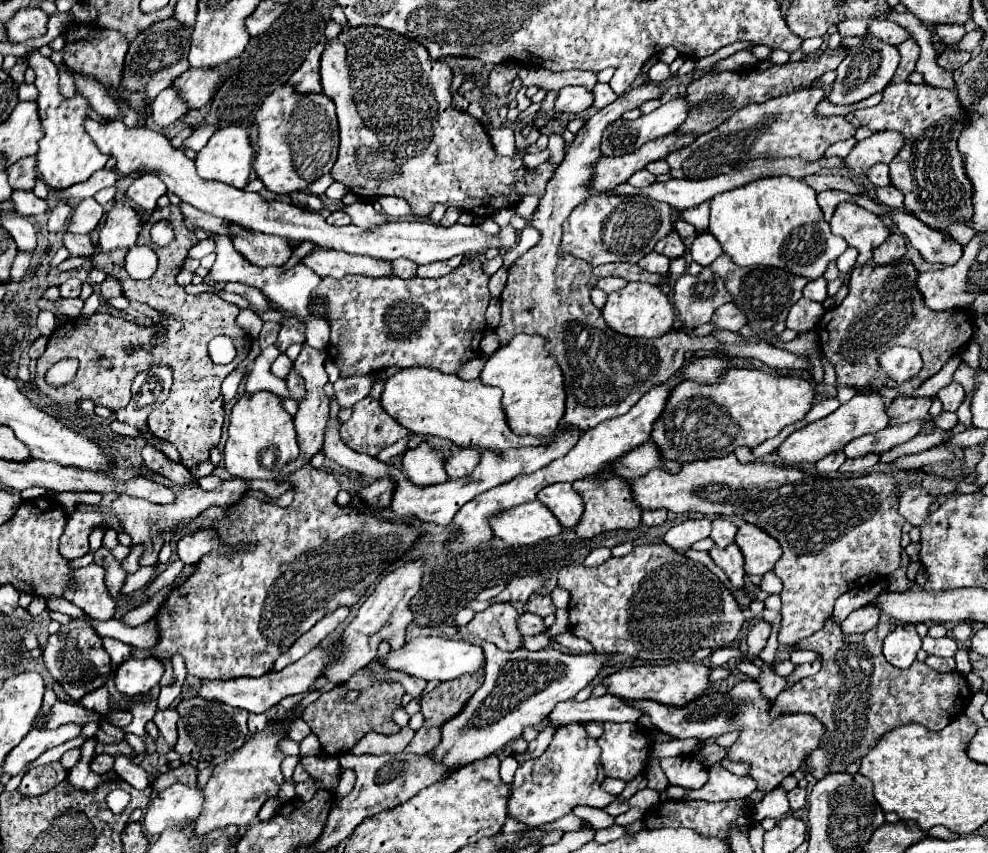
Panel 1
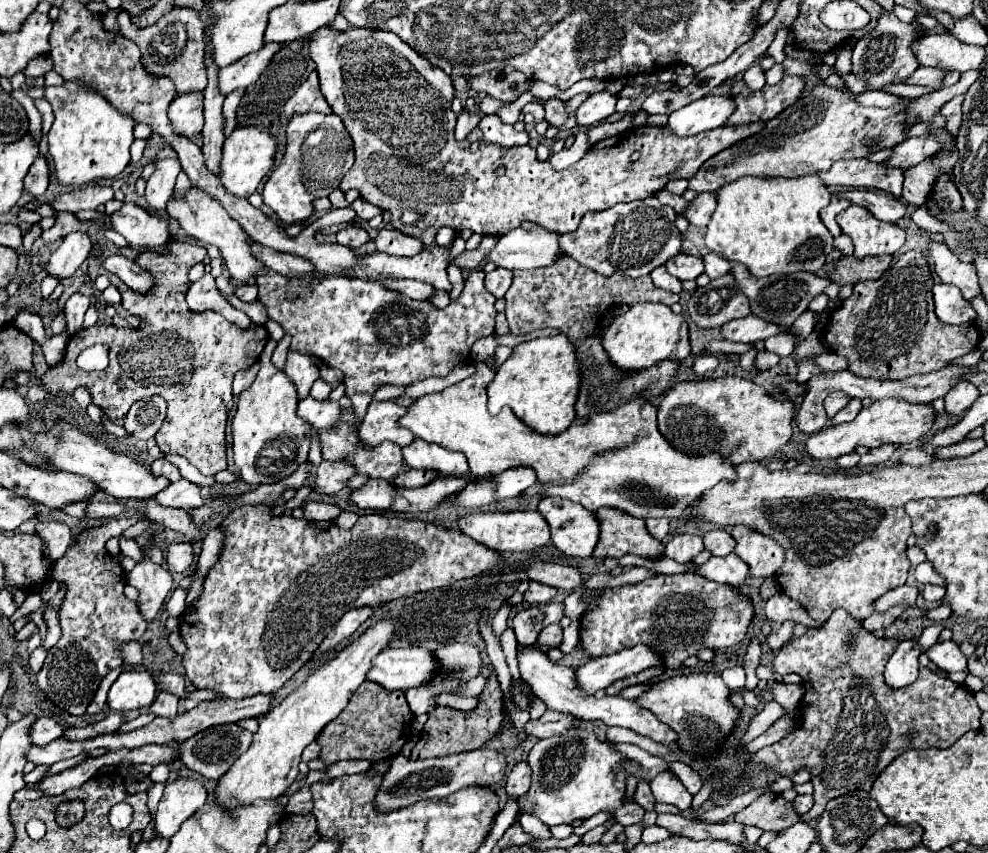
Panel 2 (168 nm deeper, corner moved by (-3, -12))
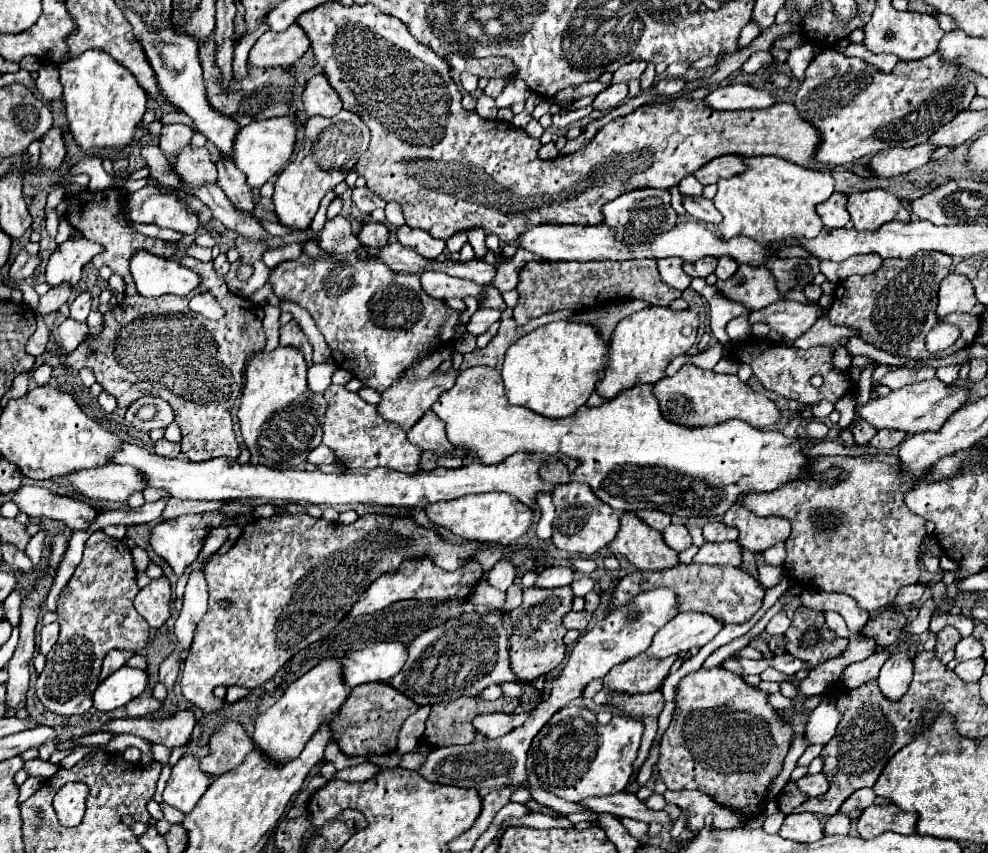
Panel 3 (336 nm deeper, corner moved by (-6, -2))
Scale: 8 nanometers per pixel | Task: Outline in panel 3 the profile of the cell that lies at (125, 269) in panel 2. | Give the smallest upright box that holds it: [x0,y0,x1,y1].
[131,251,201,297]

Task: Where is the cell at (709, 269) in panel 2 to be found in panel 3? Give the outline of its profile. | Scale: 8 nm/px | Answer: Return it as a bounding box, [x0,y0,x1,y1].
[715,259,739,281]

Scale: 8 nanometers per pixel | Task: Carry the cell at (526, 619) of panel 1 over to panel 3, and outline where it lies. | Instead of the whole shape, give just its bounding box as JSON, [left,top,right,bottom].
[565,611,591,631]

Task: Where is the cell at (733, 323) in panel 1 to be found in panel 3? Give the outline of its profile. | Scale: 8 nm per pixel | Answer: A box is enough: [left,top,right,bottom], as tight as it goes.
[749,301,823,345]

